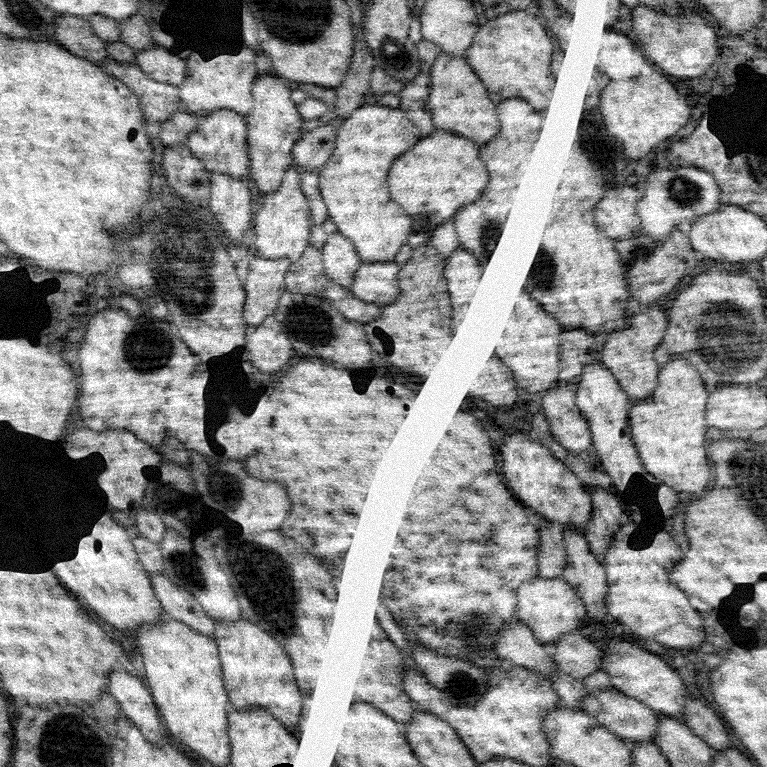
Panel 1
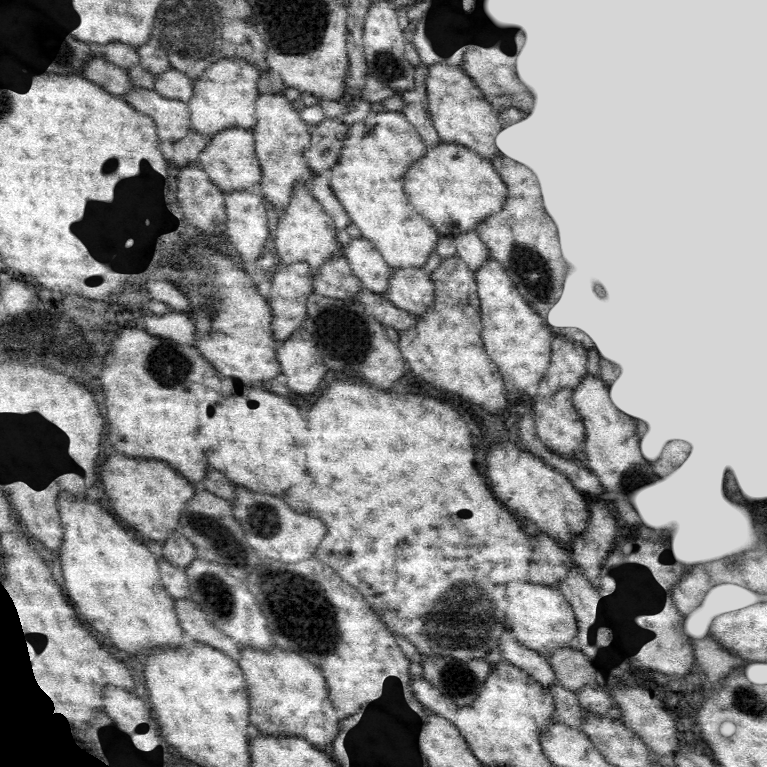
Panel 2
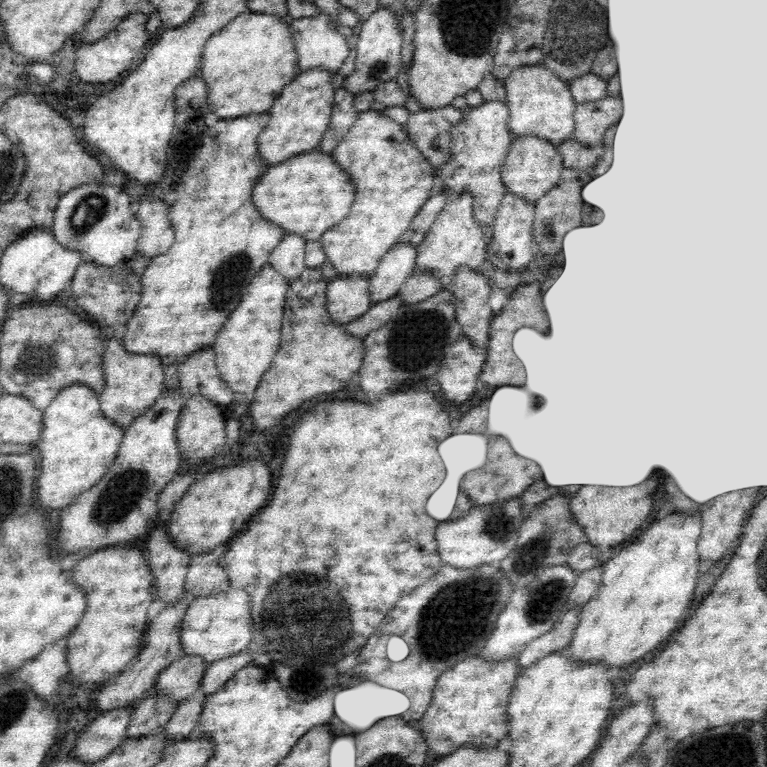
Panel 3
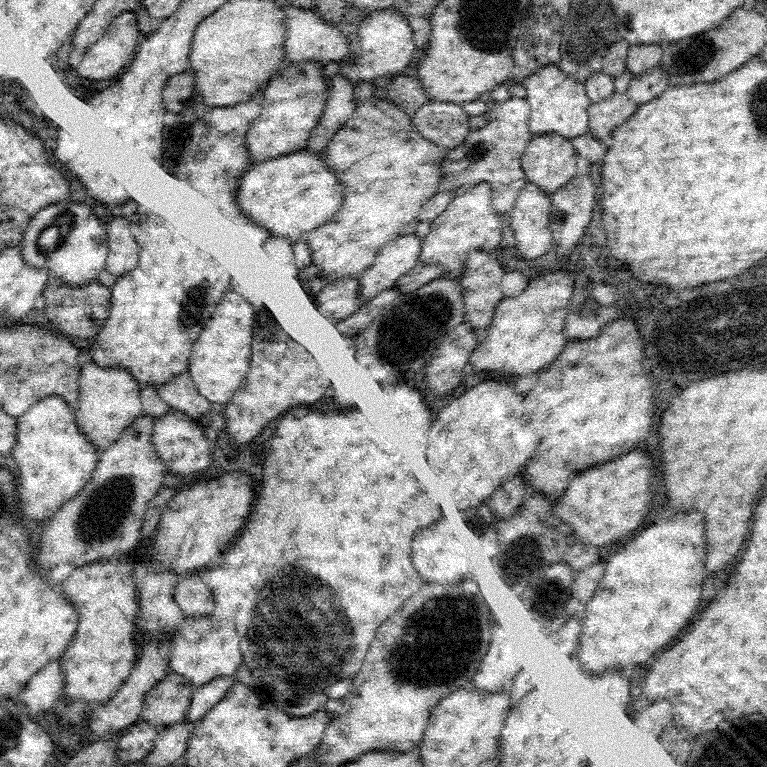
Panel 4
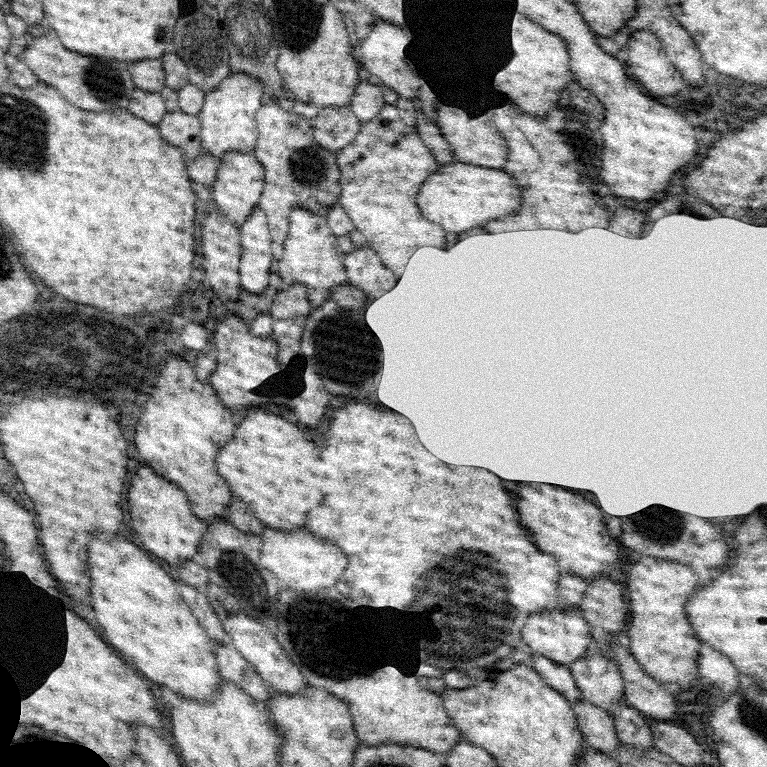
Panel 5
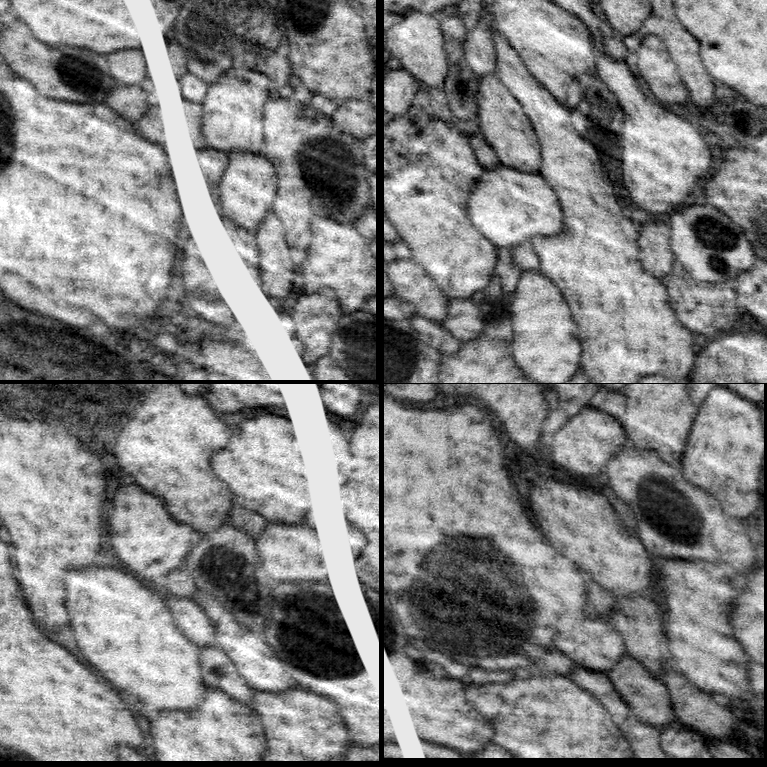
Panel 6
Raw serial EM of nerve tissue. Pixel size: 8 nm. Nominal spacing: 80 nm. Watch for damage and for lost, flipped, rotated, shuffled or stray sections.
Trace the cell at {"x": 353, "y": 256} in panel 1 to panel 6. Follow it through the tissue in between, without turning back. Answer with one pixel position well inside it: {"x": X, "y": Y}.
{"x": 408, "y": 284}

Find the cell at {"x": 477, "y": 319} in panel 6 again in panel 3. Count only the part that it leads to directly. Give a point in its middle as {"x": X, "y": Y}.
{"x": 348, "y": 297}

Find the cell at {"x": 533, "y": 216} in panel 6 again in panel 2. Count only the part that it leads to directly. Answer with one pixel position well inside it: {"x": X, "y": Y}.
{"x": 454, "y": 188}

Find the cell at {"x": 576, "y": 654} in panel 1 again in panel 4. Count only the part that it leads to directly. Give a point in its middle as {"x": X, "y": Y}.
{"x": 168, "y": 704}

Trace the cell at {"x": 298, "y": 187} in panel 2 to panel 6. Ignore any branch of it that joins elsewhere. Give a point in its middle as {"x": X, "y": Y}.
{"x": 337, "y": 260}

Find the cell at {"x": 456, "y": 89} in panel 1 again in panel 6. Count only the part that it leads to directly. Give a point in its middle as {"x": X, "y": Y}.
{"x": 514, "y": 141}

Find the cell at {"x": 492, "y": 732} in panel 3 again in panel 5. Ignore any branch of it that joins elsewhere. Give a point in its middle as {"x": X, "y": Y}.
{"x": 318, "y": 743}

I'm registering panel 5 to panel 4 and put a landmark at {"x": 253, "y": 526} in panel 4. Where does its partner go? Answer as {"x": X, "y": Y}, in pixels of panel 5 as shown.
{"x": 506, "y": 516}

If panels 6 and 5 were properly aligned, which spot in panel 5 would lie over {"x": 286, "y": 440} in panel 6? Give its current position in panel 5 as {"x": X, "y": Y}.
{"x": 290, "y": 450}

